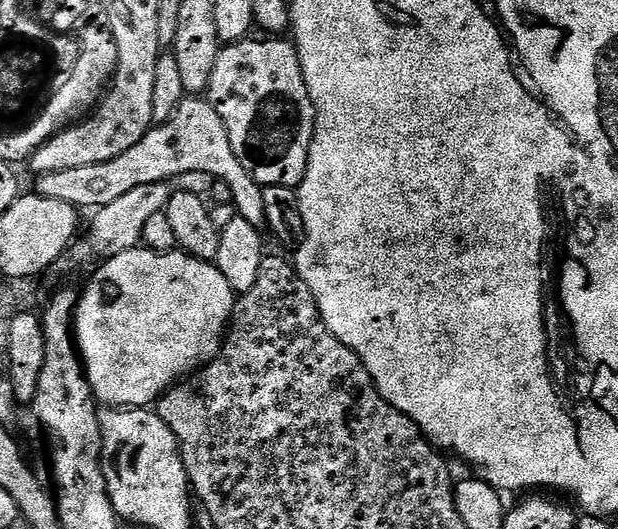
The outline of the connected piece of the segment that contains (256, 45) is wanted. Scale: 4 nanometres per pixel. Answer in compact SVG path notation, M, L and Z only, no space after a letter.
M248 36L242 42L232 42L220 49L217 58L217 68L214 69L213 76L211 77L209 101L213 108L217 108L217 116L221 116L221 120L229 132L229 144L233 144L233 152L236 153L237 160L241 160L245 172L249 172L249 176L253 176L253 180L257 180L262 187L290 186L295 188L298 187L299 183L303 181L303 177L307 174L307 161L311 155L311 141L315 135L315 105L309 96L309 88L305 84L305 76L303 75L301 60L299 59L299 48L295 45L294 41L288 40L283 36L255 37Z

